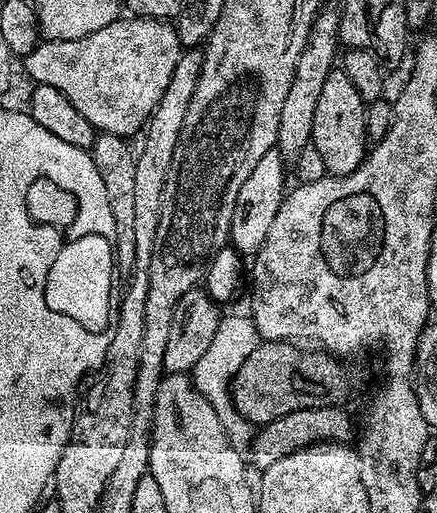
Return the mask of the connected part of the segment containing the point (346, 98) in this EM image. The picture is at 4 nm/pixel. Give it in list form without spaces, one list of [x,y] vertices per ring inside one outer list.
[[[332,69],[329,77],[325,77],[325,85],[321,87],[321,101],[317,101],[311,134],[311,144],[317,149],[317,153],[321,153],[329,175],[348,175],[363,164],[369,150],[366,116],[367,104],[361,93],[357,93],[353,81],[349,81],[349,77],[341,69]]]

